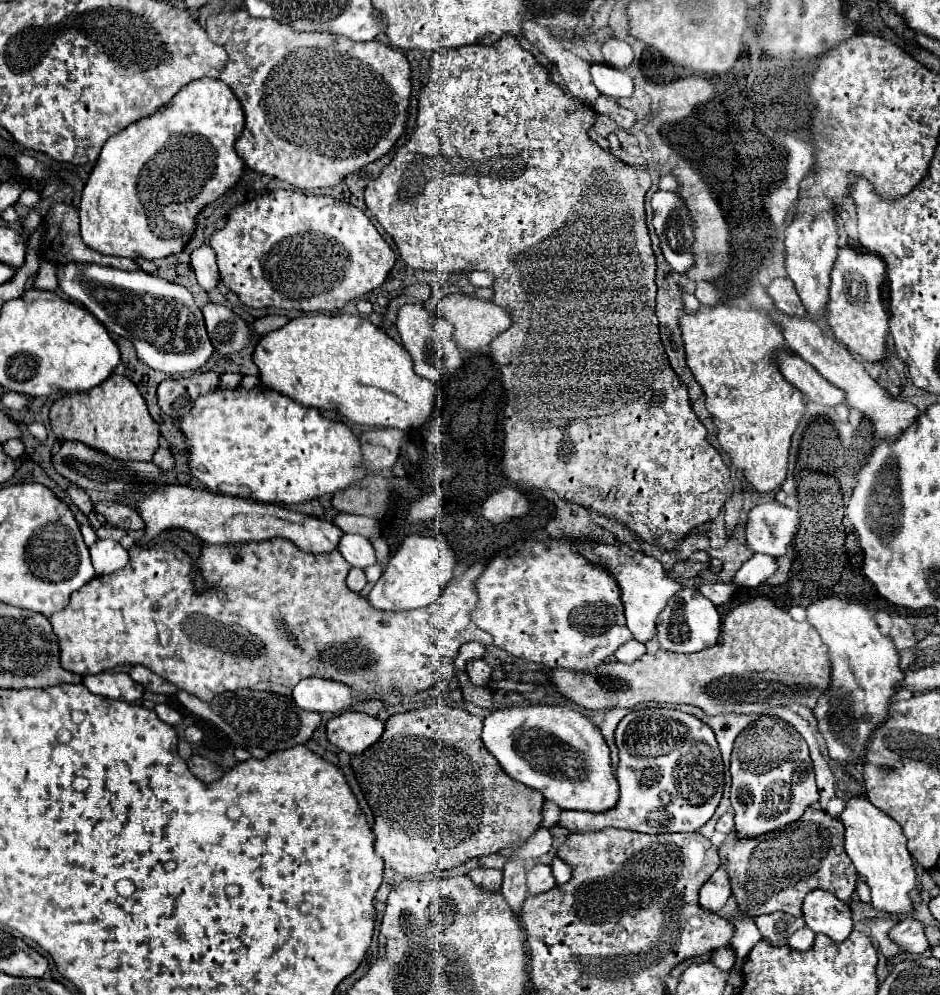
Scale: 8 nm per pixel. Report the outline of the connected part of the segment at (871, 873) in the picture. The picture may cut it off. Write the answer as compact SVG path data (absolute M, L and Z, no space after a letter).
M851 798L839 816L845 824L845 850L857 868L857 874L871 888L871 904L887 916L905 916L913 912L909 892L915 888L915 864L907 850L907 838L895 820L885 816L867 798Z

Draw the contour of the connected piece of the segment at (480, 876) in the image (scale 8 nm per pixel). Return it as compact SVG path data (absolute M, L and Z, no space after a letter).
M475 868L469 872L469 878L475 882L475 886L483 888L483 890L499 890L501 888L501 880L503 880L503 872L501 870L491 870L491 868Z

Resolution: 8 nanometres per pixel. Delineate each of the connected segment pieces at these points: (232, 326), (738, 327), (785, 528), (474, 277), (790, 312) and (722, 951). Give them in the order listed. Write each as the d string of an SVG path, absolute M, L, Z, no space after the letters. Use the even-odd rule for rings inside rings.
M209 302L201 310L205 316L209 338L217 352L233 354L249 344L249 326L231 308Z
M711 306L707 312L683 312L681 314L681 332L685 342L687 366L691 368L697 382L705 392L705 406L711 412L717 428L719 442L723 450L731 456L733 464L745 472L747 482L757 492L777 490L787 474L787 456L791 446L791 436L805 414L803 394L789 384L777 368L775 354L785 350L791 352L783 338L783 330L775 324L765 312L755 308L737 308L737 306Z
M779 502L759 504L747 518L747 544L761 554L783 556L793 540L799 524L799 514Z
M471 272L469 274L469 282L477 288L485 288L485 286L491 286L493 284L493 276L489 272Z
M777 278L769 284L767 288L773 304L777 310L781 310L787 316L797 316L797 318L805 318L807 310L803 308L797 290L793 286L793 282L789 278Z
M723 946L723 948L717 948L713 950L713 956L711 956L711 962L721 968L721 970L729 970L733 964L735 964L735 954L729 946Z

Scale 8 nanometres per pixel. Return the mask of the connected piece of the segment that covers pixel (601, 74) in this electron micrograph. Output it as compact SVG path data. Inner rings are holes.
M591 64L591 80L597 90L611 98L627 98L633 94L633 80L627 72L607 64Z

